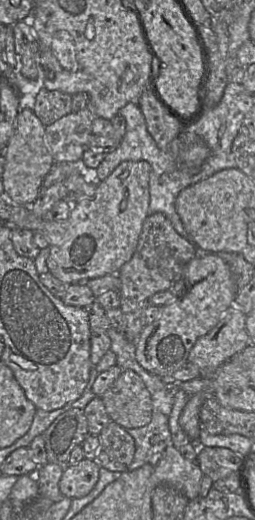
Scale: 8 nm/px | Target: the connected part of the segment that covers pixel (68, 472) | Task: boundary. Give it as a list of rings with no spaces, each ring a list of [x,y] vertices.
[[[87,458],[75,465],[64,466],[59,483],[62,496],[77,499],[88,495],[99,479],[99,470],[99,464]]]

